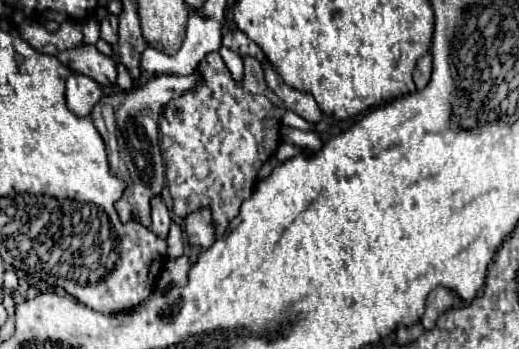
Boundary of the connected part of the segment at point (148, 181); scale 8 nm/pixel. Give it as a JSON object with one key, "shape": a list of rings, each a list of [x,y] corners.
{"shape":[[[194,71],[188,77],[176,77],[176,75],[164,75],[154,77],[146,85],[136,87],[132,91],[126,91],[126,97],[118,95],[106,95],[102,101],[108,101],[110,105],[116,105],[116,139],[118,139],[118,153],[124,159],[130,181],[128,189],[116,201],[116,211],[122,223],[128,223],[132,219],[140,221],[144,227],[150,227],[150,201],[152,197],[162,195],[164,189],[164,161],[160,153],[160,133],[158,133],[158,117],[162,107],[172,101],[174,97],[180,97],[180,93],[196,87],[200,83],[200,73]]]}

